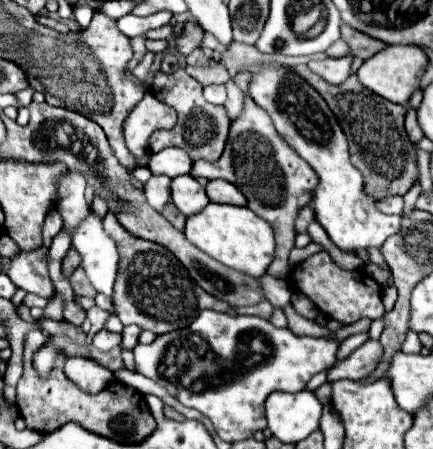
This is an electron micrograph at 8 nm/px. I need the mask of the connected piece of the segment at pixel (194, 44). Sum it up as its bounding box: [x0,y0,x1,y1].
[176,22,202,54]

